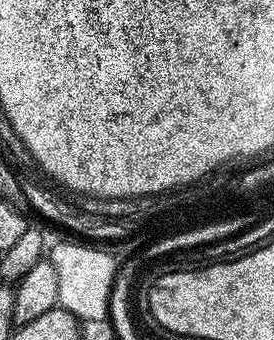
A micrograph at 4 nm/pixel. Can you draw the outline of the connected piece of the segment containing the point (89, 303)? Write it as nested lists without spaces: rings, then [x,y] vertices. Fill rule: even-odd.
[[[76,241],[78,243],[56,243],[50,252],[50,258],[54,269],[58,272],[58,297],[59,306],[64,307],[81,321],[103,320],[109,318],[109,303],[111,301],[112,287],[115,285],[115,277],[118,268],[118,259],[115,259],[108,251],[103,251],[103,246],[93,245],[88,241]]]

